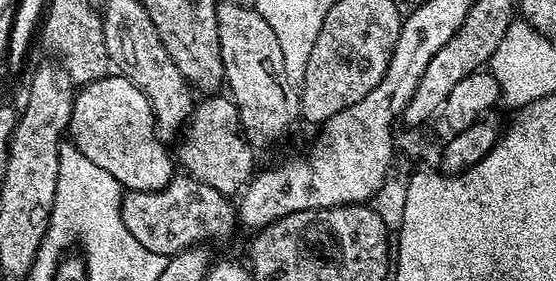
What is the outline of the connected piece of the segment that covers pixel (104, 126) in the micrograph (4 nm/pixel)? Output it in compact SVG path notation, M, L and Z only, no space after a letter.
M107 73L102 79L85 84L75 94L68 139L88 161L112 173L126 191L159 191L176 174L175 160L171 152L170 155L166 152L167 144L158 140L148 97L117 73Z

